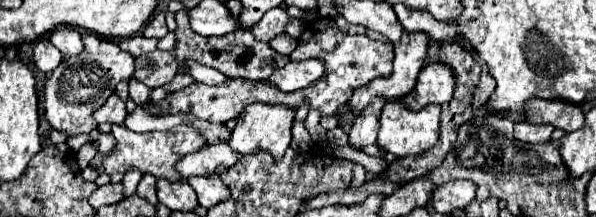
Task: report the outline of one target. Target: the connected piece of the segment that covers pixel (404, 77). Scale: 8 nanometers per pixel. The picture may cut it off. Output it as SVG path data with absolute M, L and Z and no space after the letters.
M403 32L399 44L395 44L395 60L393 60L393 70L389 76L381 76L381 78L375 78L371 80L369 84L365 84L363 88L357 88L349 100L349 106L351 106L351 112L353 116L343 116L339 120L343 122L349 122L353 120L355 116L359 116L359 112L375 98L375 96L387 96L389 100L397 100L401 96L405 96L405 92L411 92L415 88L415 80L417 80L417 74L419 70L423 68L425 64L425 58L427 58L427 46L429 46L429 36L425 32Z

